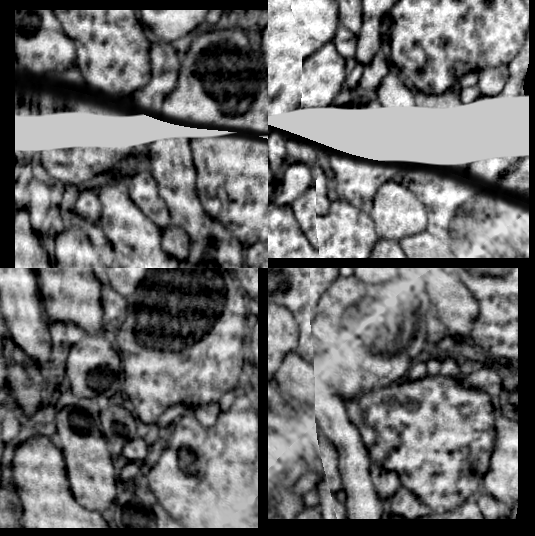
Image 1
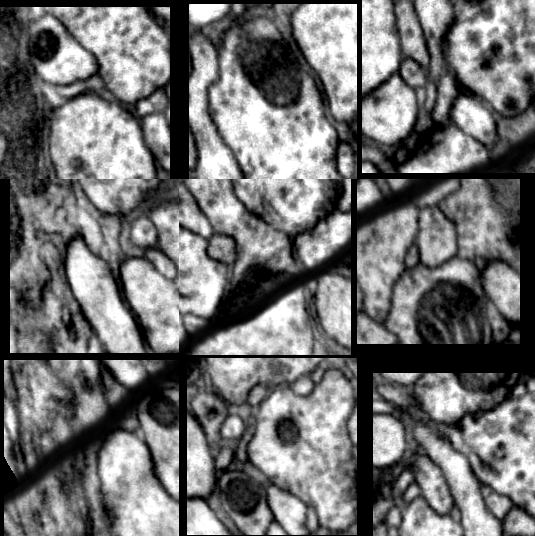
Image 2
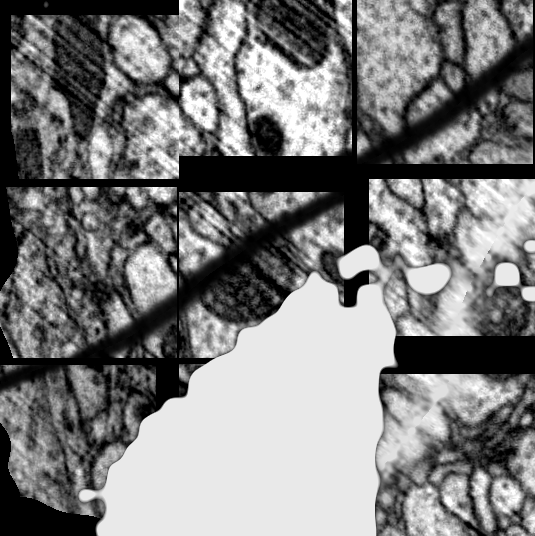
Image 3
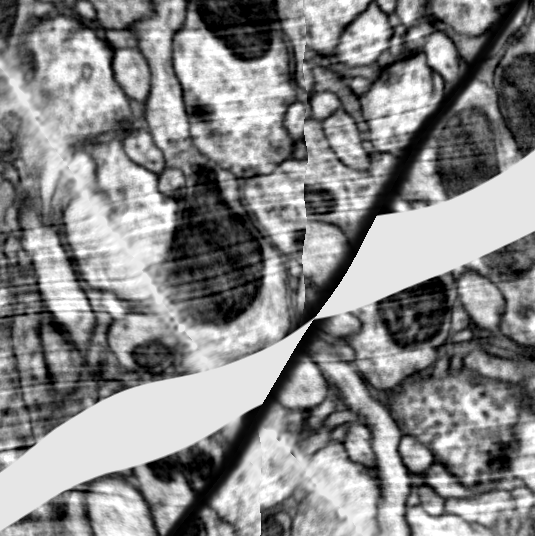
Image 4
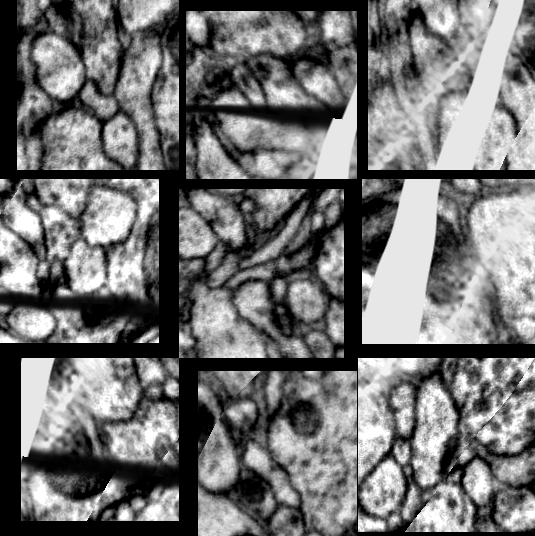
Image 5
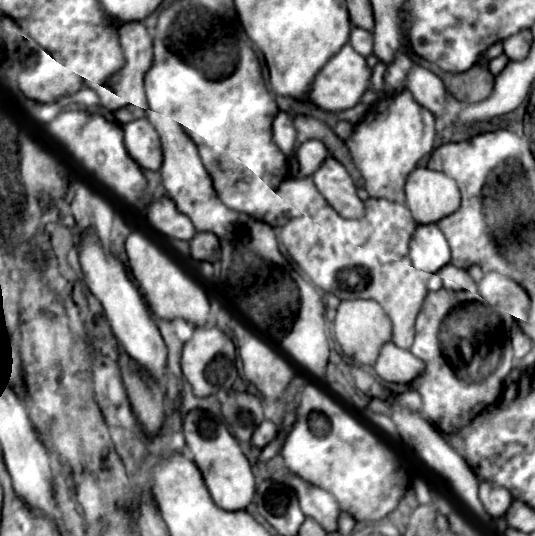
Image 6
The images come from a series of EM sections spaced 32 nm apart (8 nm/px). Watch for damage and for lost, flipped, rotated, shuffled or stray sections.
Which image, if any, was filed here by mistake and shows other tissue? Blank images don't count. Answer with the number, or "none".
none

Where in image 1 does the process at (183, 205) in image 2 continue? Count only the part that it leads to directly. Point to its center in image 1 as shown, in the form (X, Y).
(144, 190)

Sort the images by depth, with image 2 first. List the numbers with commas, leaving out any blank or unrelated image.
2, 1, 6, 4, 3, 5

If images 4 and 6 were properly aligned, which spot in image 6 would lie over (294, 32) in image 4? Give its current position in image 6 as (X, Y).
(262, 38)

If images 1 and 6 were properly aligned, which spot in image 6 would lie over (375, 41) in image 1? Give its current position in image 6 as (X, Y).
(392, 36)

